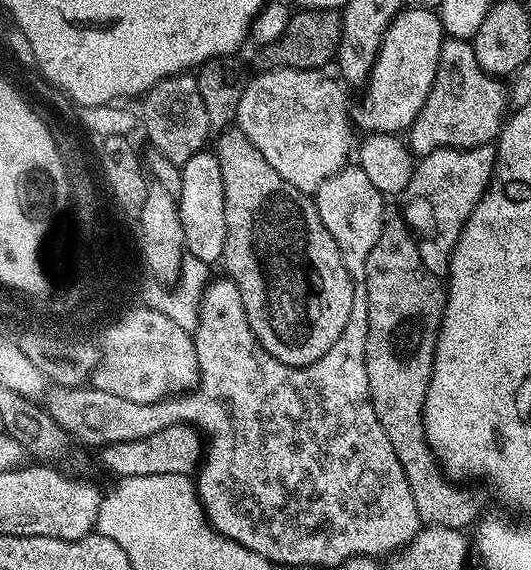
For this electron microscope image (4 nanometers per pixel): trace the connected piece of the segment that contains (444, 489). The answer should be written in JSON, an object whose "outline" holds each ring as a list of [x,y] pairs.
{"outline":[[[390,217],[383,222],[380,237],[376,245],[372,245],[372,253],[368,253],[366,288],[366,368],[372,409],[376,409],[384,434],[392,441],[404,477],[408,477],[408,489],[412,489],[412,501],[416,501],[416,513],[420,513],[423,524],[462,531],[479,518],[478,509],[482,503],[472,492],[461,491],[458,488],[461,486],[443,471],[426,439],[422,420],[438,330],[446,308],[446,287],[439,276],[424,269],[418,241],[406,226],[405,218]]]}

